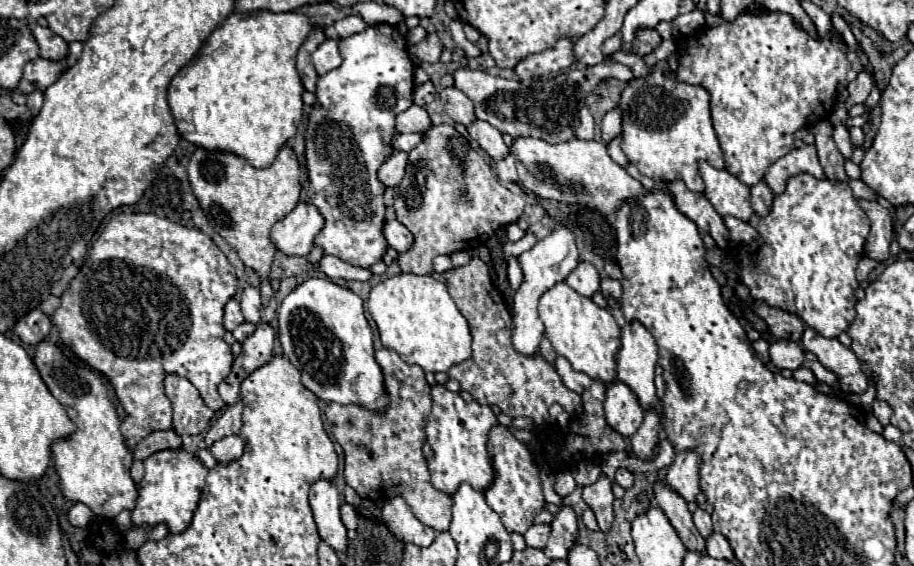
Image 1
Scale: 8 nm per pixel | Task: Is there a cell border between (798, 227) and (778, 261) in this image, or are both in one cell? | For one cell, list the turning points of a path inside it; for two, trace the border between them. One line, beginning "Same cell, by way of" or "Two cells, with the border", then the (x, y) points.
Same cell, by way of (782, 250)

